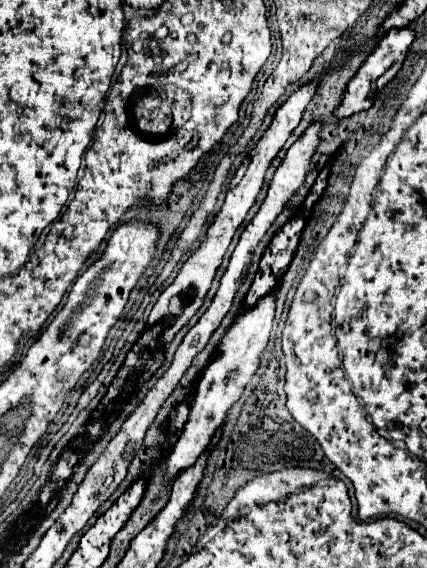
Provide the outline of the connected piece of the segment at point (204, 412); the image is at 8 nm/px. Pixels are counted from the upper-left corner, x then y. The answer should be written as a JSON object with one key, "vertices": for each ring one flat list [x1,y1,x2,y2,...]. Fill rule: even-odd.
{"vertices":[[271,292,269,296,265,296,265,300,261,300,261,304,257,304,257,308,245,310,223,336,223,340,219,344,219,356,205,368,201,382,197,386,197,396,193,398,195,406,191,406,189,420,167,458,165,480,173,482,181,470,187,470,189,466,193,466,195,460,207,450,207,446,211,444,211,438,213,438,215,430,221,426,227,410,235,404,235,400,239,400,243,388,257,372,259,356,267,348,267,340,271,334,271,322,275,316,275,296,277,296,277,292]]}

